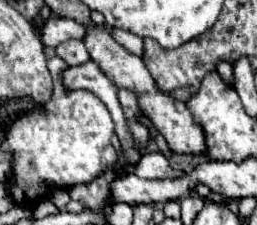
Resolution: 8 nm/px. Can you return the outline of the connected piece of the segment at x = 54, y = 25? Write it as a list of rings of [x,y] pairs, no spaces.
[[[50,17],[48,21],[42,21],[40,29],[36,29],[36,31],[38,31],[44,45],[56,47],[56,45],[60,45],[62,41],[68,41],[68,39],[84,39],[88,29],[90,27],[86,27],[86,25],[82,25],[74,19]]]

